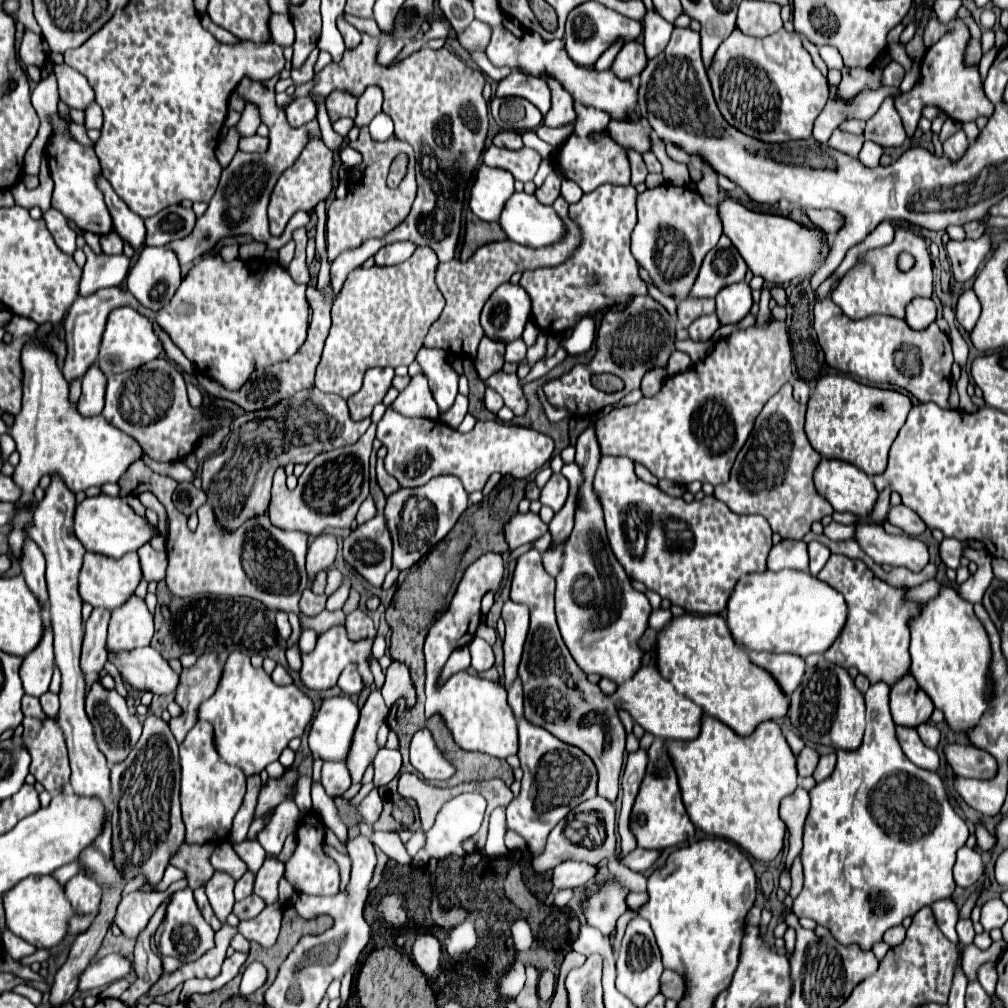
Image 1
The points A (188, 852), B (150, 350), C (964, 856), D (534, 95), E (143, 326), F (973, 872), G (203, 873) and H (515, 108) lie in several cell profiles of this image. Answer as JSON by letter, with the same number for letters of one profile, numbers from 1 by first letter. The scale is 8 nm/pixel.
{"A":1,"B":2,"C":3,"D":4,"E":2,"F":3,"G":1,"H":5}

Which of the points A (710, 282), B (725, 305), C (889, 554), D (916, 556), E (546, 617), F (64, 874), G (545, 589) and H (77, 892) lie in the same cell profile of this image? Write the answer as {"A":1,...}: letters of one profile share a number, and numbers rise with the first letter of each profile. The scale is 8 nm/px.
{"A":1,"B":2,"C":3,"D":3,"E":4,"F":5,"G":4,"H":6}

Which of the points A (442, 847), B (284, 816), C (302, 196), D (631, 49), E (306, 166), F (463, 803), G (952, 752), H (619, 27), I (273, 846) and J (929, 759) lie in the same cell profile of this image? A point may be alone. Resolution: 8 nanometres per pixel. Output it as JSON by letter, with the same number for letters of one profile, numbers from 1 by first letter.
{"A":1,"B":2,"C":3,"D":4,"E":3,"F":1,"G":5,"H":6,"I":2,"J":7}

